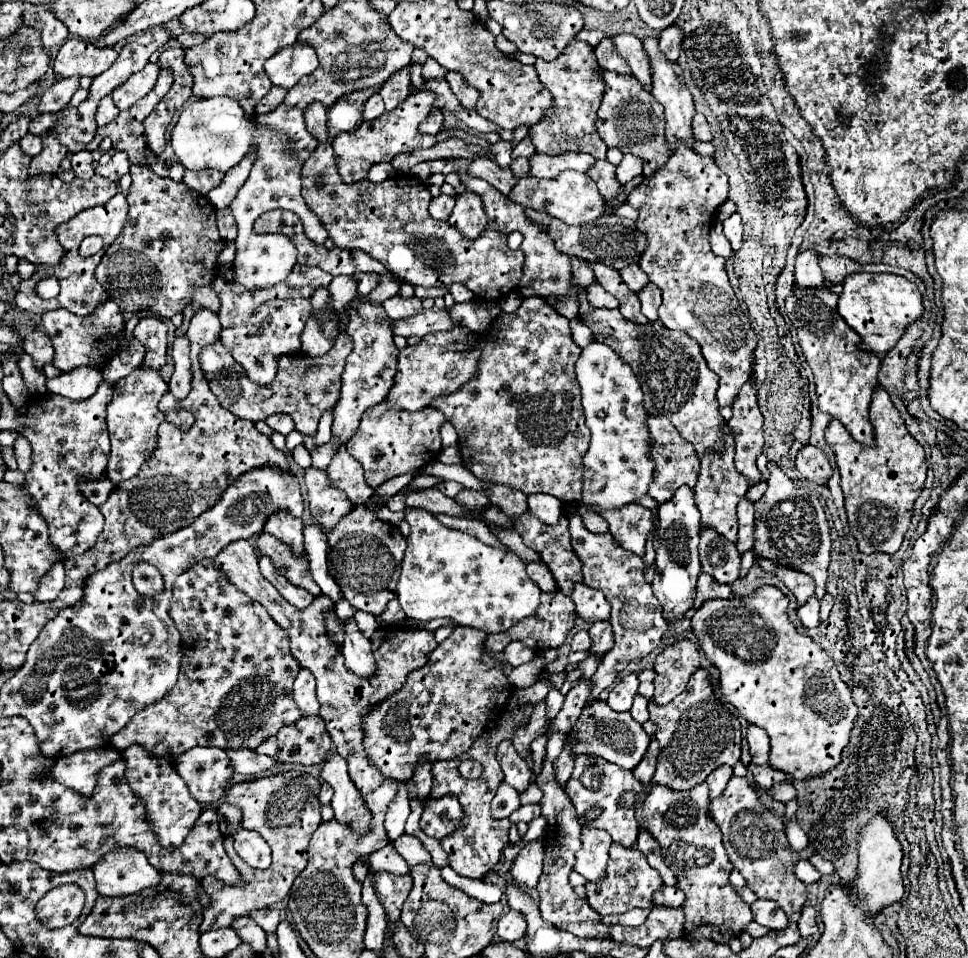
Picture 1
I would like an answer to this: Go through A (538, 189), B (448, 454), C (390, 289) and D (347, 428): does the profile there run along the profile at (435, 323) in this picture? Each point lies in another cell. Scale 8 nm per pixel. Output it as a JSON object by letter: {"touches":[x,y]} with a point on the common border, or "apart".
{"A":"apart","B":"apart","C":"apart","D":{"touches":[392,328]}}

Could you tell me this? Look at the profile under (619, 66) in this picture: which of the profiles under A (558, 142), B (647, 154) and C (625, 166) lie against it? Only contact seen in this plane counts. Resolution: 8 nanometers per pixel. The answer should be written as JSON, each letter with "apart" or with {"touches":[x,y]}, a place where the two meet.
{"A":{"touches":[595,59]},"B":{"touches":[616,72]},"C":"apart"}

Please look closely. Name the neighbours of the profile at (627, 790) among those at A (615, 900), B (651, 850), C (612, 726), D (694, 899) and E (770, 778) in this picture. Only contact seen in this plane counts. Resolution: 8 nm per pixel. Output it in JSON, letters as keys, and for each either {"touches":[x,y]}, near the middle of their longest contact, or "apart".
{"A":{"touches":[623,846]},"B":{"touches":[637,836]},"C":{"touches":[590,754]},"D":{"touches":[637,808]},"E":"apart"}

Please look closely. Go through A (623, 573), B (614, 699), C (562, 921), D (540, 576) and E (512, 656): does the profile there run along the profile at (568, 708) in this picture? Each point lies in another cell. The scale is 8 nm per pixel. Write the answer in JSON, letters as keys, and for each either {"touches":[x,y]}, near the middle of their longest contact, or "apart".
{"A":{"touches":[590,692]},"B":"apart","C":{"touches":[558,732]},"D":"apart","E":"apart"}

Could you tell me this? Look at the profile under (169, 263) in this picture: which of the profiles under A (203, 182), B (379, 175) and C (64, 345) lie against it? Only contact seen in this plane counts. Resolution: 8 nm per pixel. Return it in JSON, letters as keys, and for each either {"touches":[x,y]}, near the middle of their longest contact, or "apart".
{"A":{"touches":[193,189]},"B":"apart","C":{"touches":[117,304]}}

